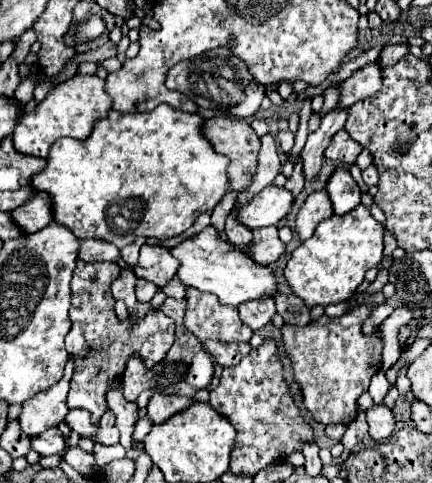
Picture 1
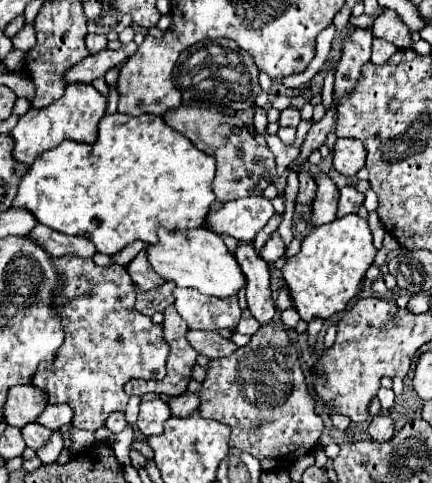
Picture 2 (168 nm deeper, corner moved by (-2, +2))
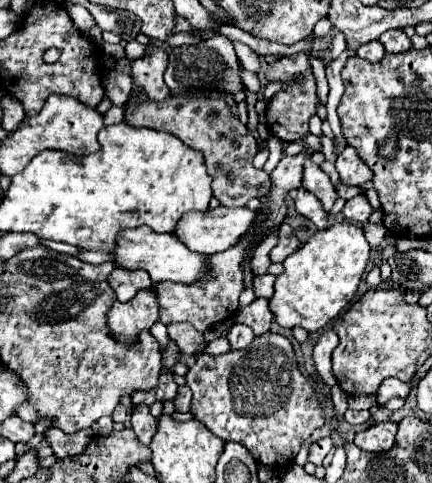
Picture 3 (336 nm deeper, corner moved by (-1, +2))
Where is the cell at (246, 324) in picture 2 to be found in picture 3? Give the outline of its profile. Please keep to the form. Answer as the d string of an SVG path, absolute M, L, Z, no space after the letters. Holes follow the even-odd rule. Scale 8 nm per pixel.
M233 324L229 334L227 334L227 340L231 342L231 348L237 350L237 348L245 348L249 346L249 342L255 338L253 330L249 330L249 326L243 326L243 324Z

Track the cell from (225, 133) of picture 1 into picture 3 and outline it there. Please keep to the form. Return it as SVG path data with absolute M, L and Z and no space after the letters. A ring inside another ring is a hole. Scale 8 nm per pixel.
M137 96L125 110L125 122L137 128L147 126L153 130L169 132L189 148L203 152L207 172L213 178L213 196L223 206L245 206L251 198L265 196L271 190L271 176L263 168L253 166L253 158L259 150L257 140L239 122L239 118L233 116L223 100L201 98L197 102L187 102L185 98L171 96L165 102L151 102L143 96Z

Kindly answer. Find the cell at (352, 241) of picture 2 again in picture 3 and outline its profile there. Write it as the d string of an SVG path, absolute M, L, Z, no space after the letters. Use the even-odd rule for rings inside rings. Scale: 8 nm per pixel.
M337 222L315 232L297 252L285 258L285 272L275 280L275 294L269 300L269 308L279 326L301 326L307 332L317 332L329 320L337 318L355 296L369 256L371 248L363 236L363 230L351 222Z

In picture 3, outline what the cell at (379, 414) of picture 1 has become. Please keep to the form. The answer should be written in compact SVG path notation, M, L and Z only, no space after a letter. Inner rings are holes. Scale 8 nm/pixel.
M377 422L367 430L355 436L355 444L365 452L383 452L395 444L397 424L395 422Z

